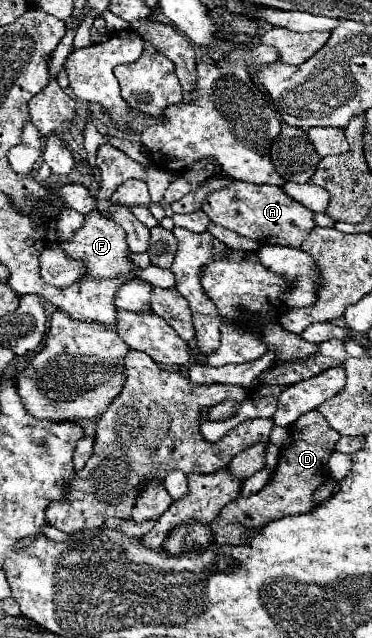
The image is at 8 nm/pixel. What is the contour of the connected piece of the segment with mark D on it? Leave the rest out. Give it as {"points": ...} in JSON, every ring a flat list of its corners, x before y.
{"points":[[308,411,298,421,294,421,288,431,294,437,294,443,286,447,280,453,280,463,276,467,276,475,272,481,264,487,264,491,258,491,250,497,238,497,230,501,218,517,212,521,214,525,214,539,218,543,244,543,250,533,258,533,258,529,268,523,268,519,282,519,286,515,296,513,308,513,314,509,312,493,330,479,328,471,328,457,332,455,334,443,340,439,340,435,328,425,322,413]]}

